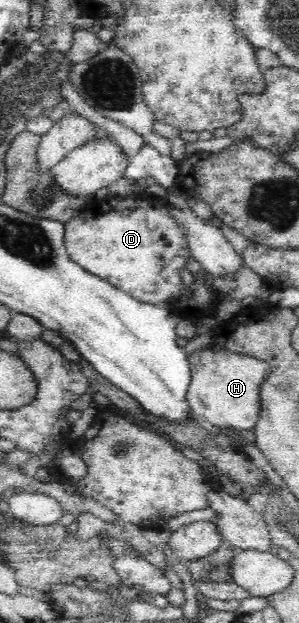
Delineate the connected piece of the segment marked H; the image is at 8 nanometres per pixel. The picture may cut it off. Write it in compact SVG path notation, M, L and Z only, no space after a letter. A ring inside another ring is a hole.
M200 349L188 354L190 381L185 400L191 411L203 416L209 424L235 430L254 430L258 423L262 406L262 386L271 375L271 365L263 359L233 353L227 349Z

